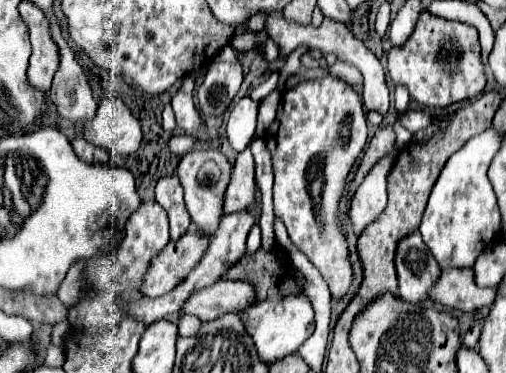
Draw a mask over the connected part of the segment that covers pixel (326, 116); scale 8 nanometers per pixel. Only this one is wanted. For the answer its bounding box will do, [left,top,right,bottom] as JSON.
[270,77,368,301]

